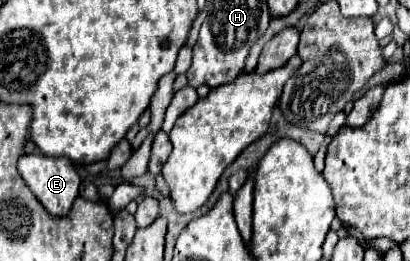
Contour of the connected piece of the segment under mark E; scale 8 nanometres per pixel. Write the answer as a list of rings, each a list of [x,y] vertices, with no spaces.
[[[29,153],[19,159],[17,169],[19,169],[23,181],[27,183],[27,187],[39,199],[39,203],[49,211],[49,215],[63,217],[71,211],[75,197],[79,195],[81,179],[67,157],[47,157],[47,155],[39,155],[39,153]]]

